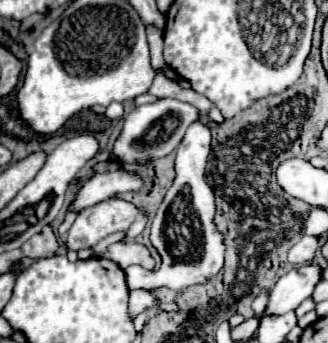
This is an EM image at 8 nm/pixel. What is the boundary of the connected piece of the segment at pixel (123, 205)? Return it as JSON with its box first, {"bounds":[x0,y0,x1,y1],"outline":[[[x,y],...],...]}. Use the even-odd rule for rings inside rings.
{"bounds":[67,198,139,252],"outline":[[[109,198],[85,208],[77,214],[67,232],[67,248],[75,252],[81,248],[91,248],[107,234],[127,230],[135,222],[137,214],[139,208],[123,198]]]}

